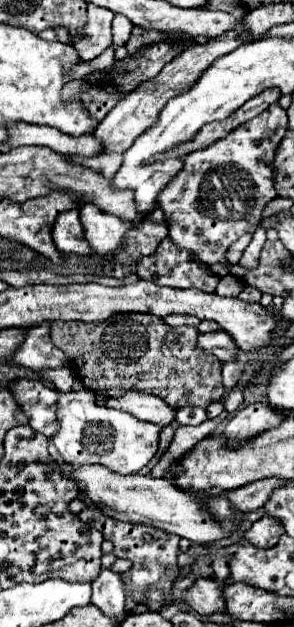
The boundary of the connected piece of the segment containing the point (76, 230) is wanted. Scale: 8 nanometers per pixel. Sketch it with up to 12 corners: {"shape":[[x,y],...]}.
{"shape":[[79,209],[59,215],[53,241],[65,255],[91,255]]}

